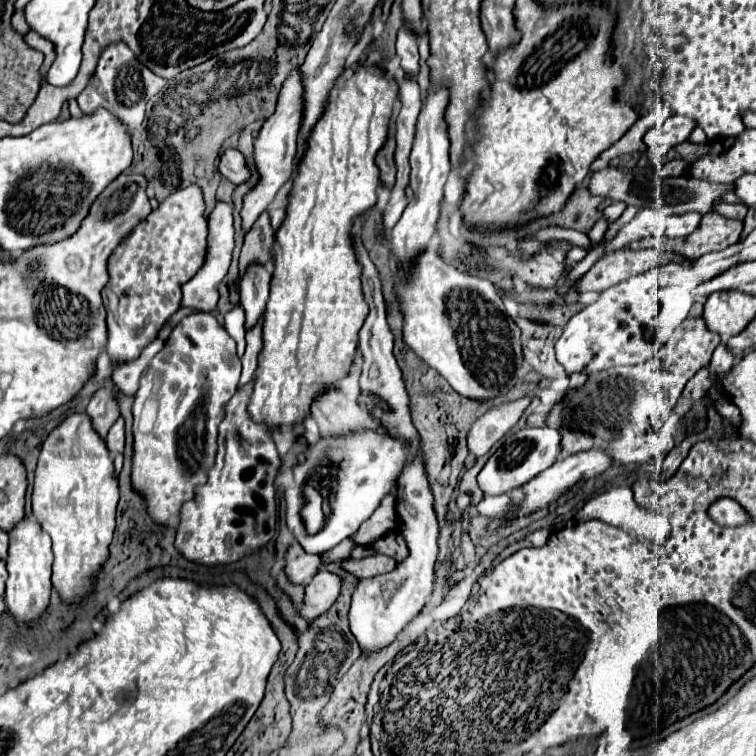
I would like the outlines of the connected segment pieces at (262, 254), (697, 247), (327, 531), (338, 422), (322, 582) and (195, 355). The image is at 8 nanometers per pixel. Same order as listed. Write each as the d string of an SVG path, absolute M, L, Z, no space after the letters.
M263 211L259 215L259 219L255 221L253 229L245 235L245 243L243 243L241 257L239 257L241 275L243 275L245 267L253 261L263 263L263 265L267 265L271 261L271 243L273 243L273 229L271 229L267 211Z
M707 213L703 215L699 231L691 233L685 239L671 239L671 251L691 259L699 259L703 253L721 251L727 245L737 243L741 227L741 221L731 221L717 213Z
M385 427L383 431L359 429L359 433L349 433L347 437L325 437L317 441L317 445L319 443L327 443L327 457L331 457L331 461L335 461L339 467L339 471L333 475L335 481L331 485L335 489L335 495L331 497L329 521L319 533L309 535L303 529L303 521L299 515L303 499L299 499L297 505L293 503L293 499L287 501L287 527L293 531L293 535L297 537L297 541L303 545L307 553L329 551L345 537L351 537L359 529L359 525L367 521L371 513L381 505L383 497L387 497L397 489L397 479L413 459L413 451L409 443L405 439L391 437L391 433L387 433Z
M353 362L346 384L325 389L319 397L315 397L311 417L319 423L321 435L341 435L363 425L375 427L371 415L357 403L360 375L361 367Z
M321 569L313 581L305 587L305 605L301 615L311 623L317 615L325 613L341 593L341 577L327 569Z
M191 313L187 317L181 319L181 323L177 323L169 335L169 339L165 341L163 349L153 357L149 369L145 371L143 379L141 379L141 385L139 385L139 391L135 395L135 403L133 403L133 439L135 439L135 453L133 453L133 473L131 473L131 479L133 479L133 487L143 493L145 501L147 501L147 509L149 509L149 515L153 517L153 521L161 523L161 525L169 525L169 523L175 523L173 517L179 515L179 509L185 501L189 501L193 495L195 495L195 487L199 483L205 481L207 477L207 471L209 467L213 465L215 461L215 453L217 453L217 435L219 435L219 423L223 421L225 417L225 403L235 395L237 391L237 385L239 385L239 377L241 377L241 361L239 361L239 355L235 351L235 341L229 337L229 333L223 329L223 325L211 315L211 313Z

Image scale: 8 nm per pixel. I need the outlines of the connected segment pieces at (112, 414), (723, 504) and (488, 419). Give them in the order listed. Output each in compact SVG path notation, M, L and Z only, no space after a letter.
M99 387L95 391L91 403L85 409L85 413L93 419L93 425L95 425L97 433L103 433L103 437L107 435L107 431L111 429L111 425L119 417L117 393L119 391L115 387Z
M721 497L719 501L713 501L709 505L709 517L723 527L739 527L739 525L747 525L750 521L750 516L743 507L729 497Z
M525 395L525 397L513 399L513 401L505 401L501 405L491 407L471 427L469 437L467 437L469 451L475 457L485 455L509 429L513 429L517 425L517 421L521 419L521 415L525 413L529 403L531 403L531 397Z

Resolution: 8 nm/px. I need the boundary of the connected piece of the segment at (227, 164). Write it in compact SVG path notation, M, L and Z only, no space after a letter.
M225 149L223 151L223 155L219 157L219 167L217 169L219 169L219 173L223 177L227 177L235 185L239 185L239 183L249 179L249 171L245 167L245 159L235 149Z

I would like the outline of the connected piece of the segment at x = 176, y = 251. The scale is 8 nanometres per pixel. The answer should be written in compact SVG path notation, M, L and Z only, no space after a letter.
M191 183L161 201L109 257L109 281L103 287L103 305L107 311L107 353L111 365L137 359L141 349L157 337L163 323L179 309L181 285L205 263L207 219L203 213L203 191Z

